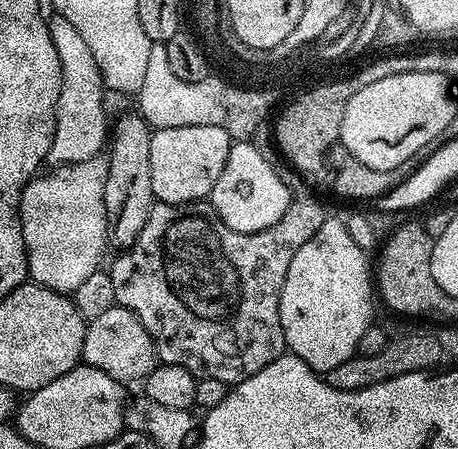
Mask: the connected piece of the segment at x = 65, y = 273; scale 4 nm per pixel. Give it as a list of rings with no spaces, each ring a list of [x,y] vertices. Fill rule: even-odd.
[[[98,154],[89,160],[75,162],[74,164],[62,164],[54,167],[53,172],[46,171],[44,174],[38,174],[29,181],[27,187],[21,192],[21,233],[25,239],[25,253],[29,255],[29,274],[28,279],[35,284],[41,284],[44,288],[50,288],[56,292],[71,294],[79,290],[79,285],[88,278],[90,274],[95,274],[102,267],[101,255],[109,244],[109,231],[107,230],[107,210],[105,209],[105,183],[107,182],[108,159],[104,155]]]

